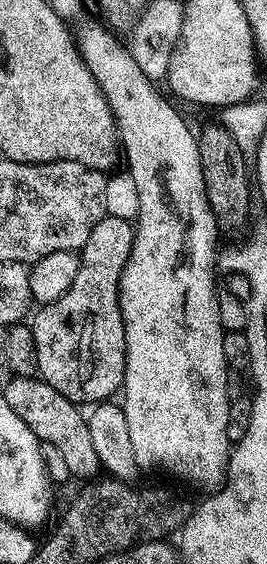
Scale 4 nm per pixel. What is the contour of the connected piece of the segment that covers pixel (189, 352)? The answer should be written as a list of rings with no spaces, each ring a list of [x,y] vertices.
[[[91,30],[85,33],[77,49],[89,74],[93,74],[99,83],[109,110],[115,115],[121,156],[127,159],[125,170],[133,178],[133,186],[137,186],[139,214],[135,245],[119,283],[127,351],[121,407],[125,422],[129,422],[133,458],[140,469],[164,468],[199,488],[218,490],[227,479],[229,445],[225,426],[229,423],[231,400],[227,395],[229,369],[225,362],[224,330],[215,297],[215,238],[219,232],[205,198],[199,141],[196,133],[191,133],[190,126],[183,121],[182,114],[155,89],[158,87],[148,76],[141,74],[130,51],[119,50],[111,40],[113,38],[103,32]]]

